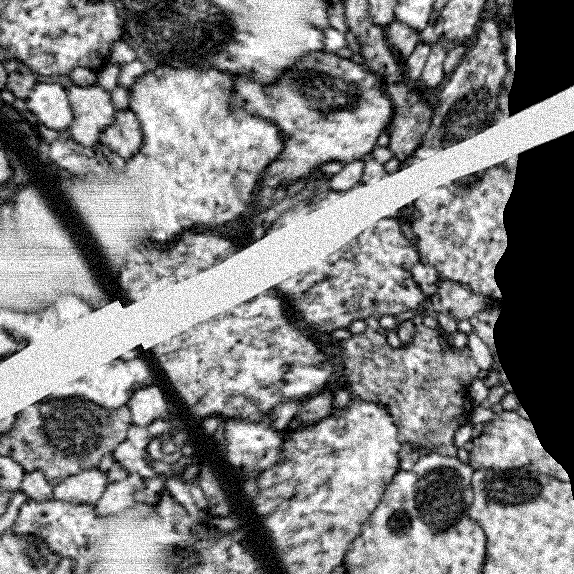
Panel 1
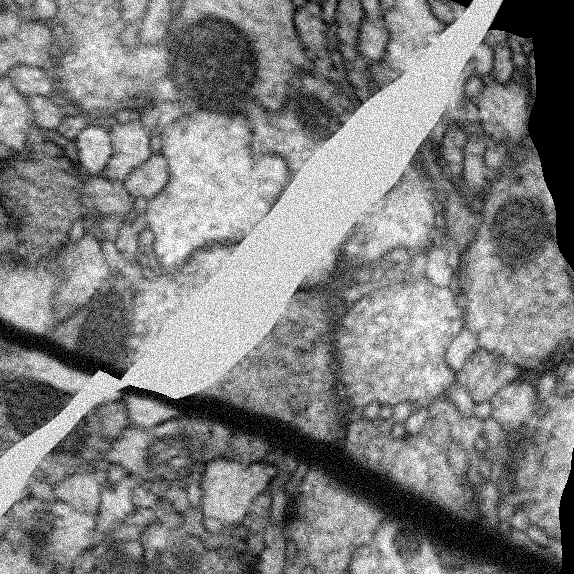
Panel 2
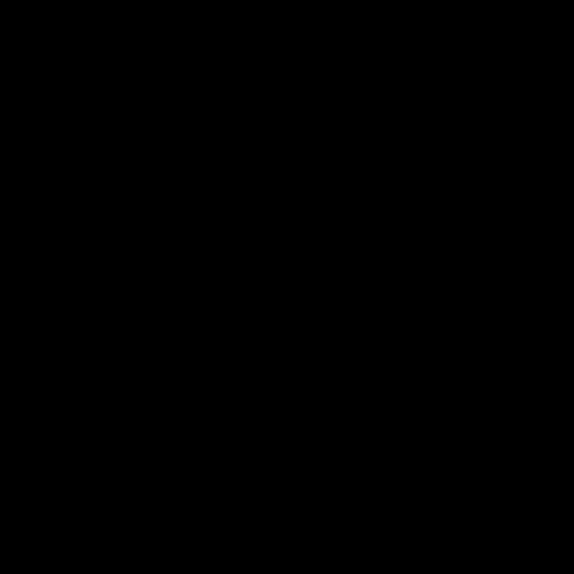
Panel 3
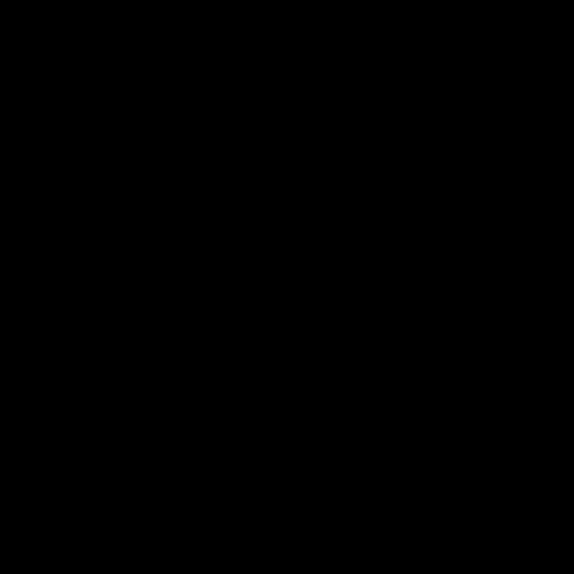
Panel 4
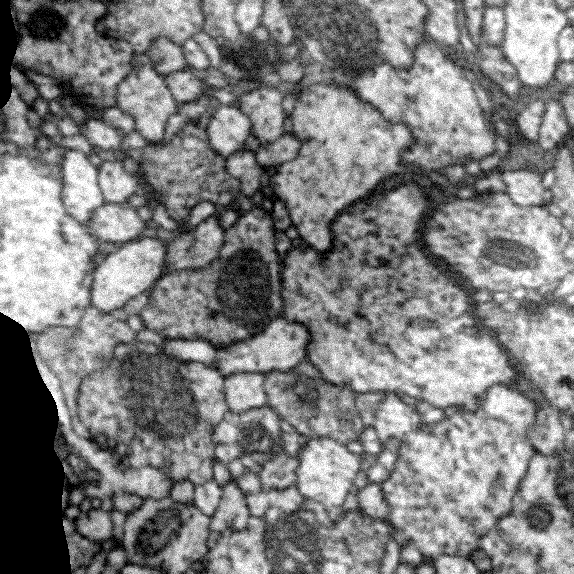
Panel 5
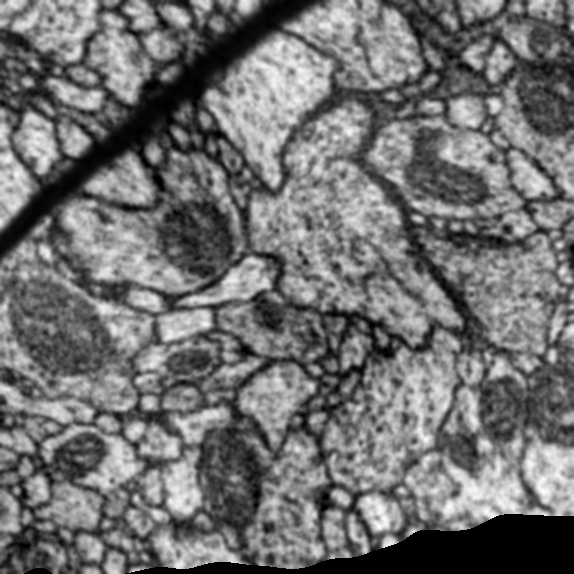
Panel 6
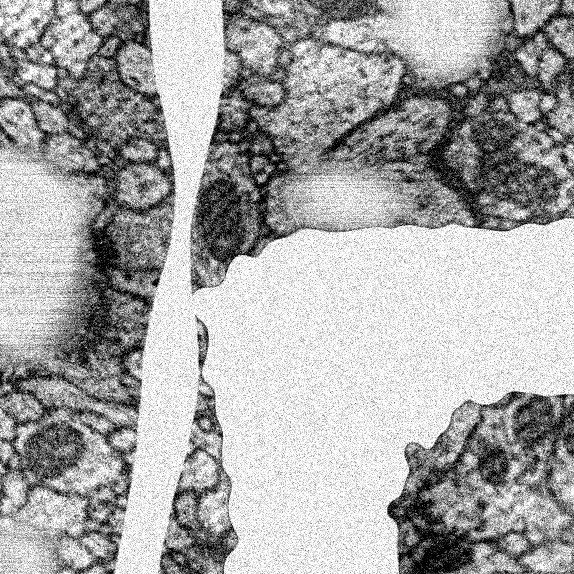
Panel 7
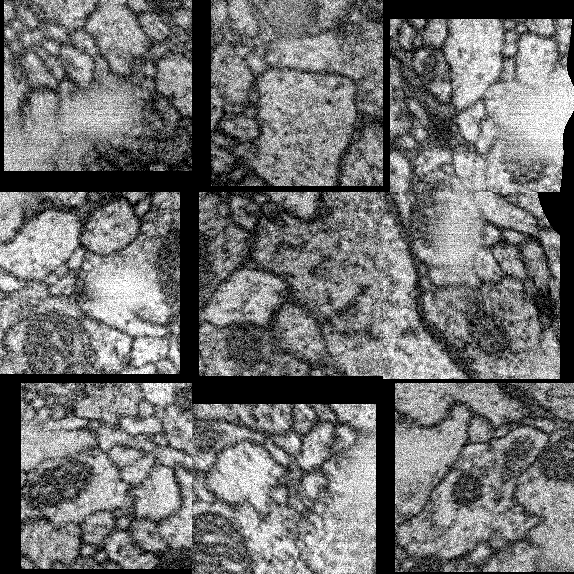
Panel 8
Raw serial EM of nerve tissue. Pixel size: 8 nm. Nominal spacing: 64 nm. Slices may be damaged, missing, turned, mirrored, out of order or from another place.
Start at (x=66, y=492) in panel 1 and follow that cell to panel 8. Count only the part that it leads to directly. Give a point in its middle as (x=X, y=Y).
(x=136, y=472)

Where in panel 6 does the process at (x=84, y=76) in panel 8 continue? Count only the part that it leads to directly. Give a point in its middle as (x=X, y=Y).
(x=85, y=100)

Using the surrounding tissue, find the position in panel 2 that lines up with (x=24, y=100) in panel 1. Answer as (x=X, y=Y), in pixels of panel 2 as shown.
(x=71, y=140)

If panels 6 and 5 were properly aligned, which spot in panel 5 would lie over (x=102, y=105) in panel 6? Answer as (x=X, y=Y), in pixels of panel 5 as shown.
(x=138, y=145)

